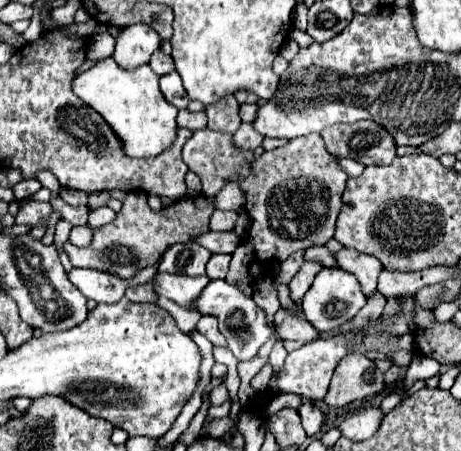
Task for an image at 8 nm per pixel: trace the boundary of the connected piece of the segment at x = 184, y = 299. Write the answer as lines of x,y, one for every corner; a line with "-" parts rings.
158,273
154,289
162,297
172,299
184,309
194,311
194,301
200,297
204,287
210,283
206,275
202,277
182,277
182,275
170,275
170,273

